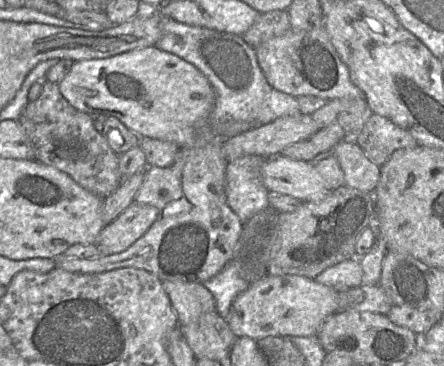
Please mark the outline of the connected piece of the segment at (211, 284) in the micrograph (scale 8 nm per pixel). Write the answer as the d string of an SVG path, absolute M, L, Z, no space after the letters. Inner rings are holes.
M230 261L216 276L203 282L202 285L213 295L216 312L227 319L235 298L251 283L240 275L239 266Z

